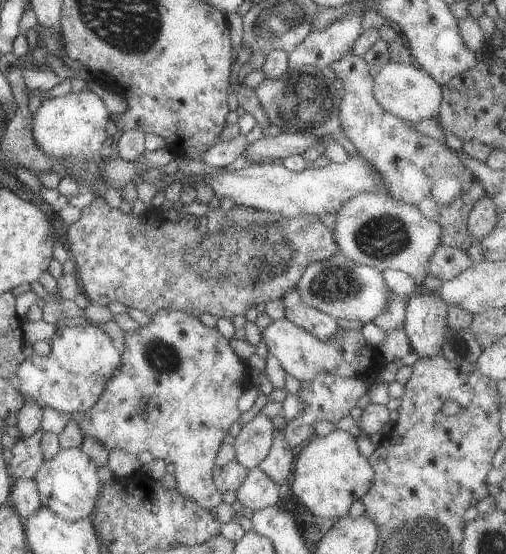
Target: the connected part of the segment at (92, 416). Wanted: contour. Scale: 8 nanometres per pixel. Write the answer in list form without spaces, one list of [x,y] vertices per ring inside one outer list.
[[[171,309],[158,310],[152,317],[150,322],[144,326],[140,326],[135,331],[127,331],[124,336],[125,340],[121,347],[121,360],[119,366],[114,370],[114,375],[106,384],[105,390],[99,397],[99,400],[82,414],[82,420],[79,426],[85,437],[92,436],[100,440],[110,451],[113,449],[121,449],[133,453],[134,455],[149,450],[155,458],[161,458],[166,463],[171,462],[177,468],[178,477],[176,479],[176,488],[187,498],[194,500],[198,505],[205,507],[207,510],[219,506],[223,502],[222,491],[213,480],[213,471],[216,467],[215,459],[219,449],[221,448],[223,438],[229,432],[230,426],[238,420],[240,411],[237,408],[237,400],[250,387],[249,366],[243,362],[229,345],[229,341],[217,330],[217,328],[207,328],[198,317],[192,317],[183,311],[174,311]]]

